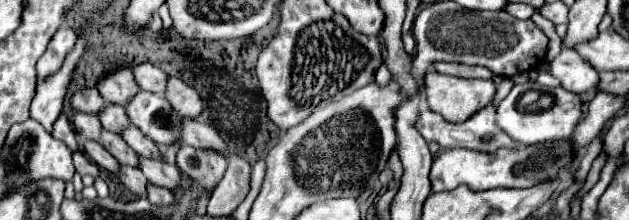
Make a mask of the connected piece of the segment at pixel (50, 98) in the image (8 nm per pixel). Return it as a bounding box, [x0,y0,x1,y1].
[31,39,85,133]

